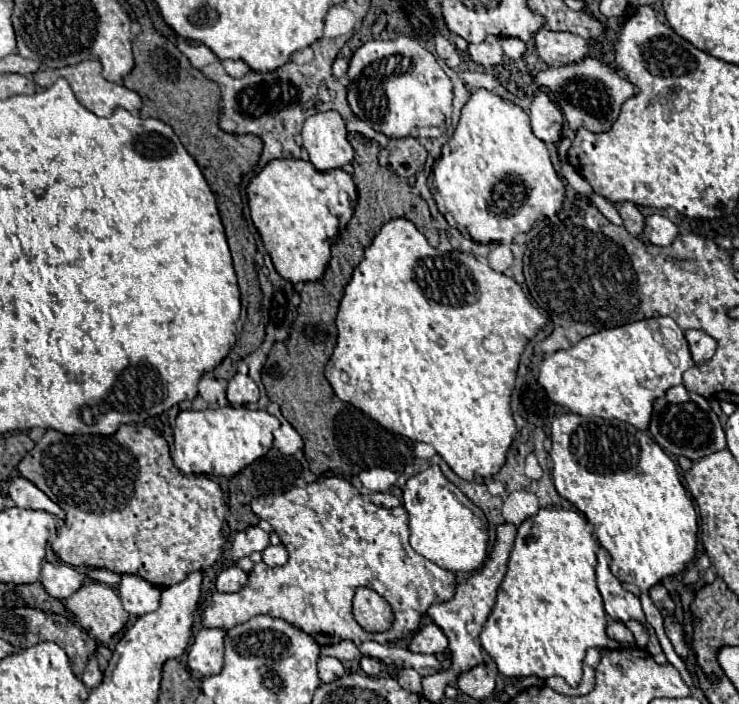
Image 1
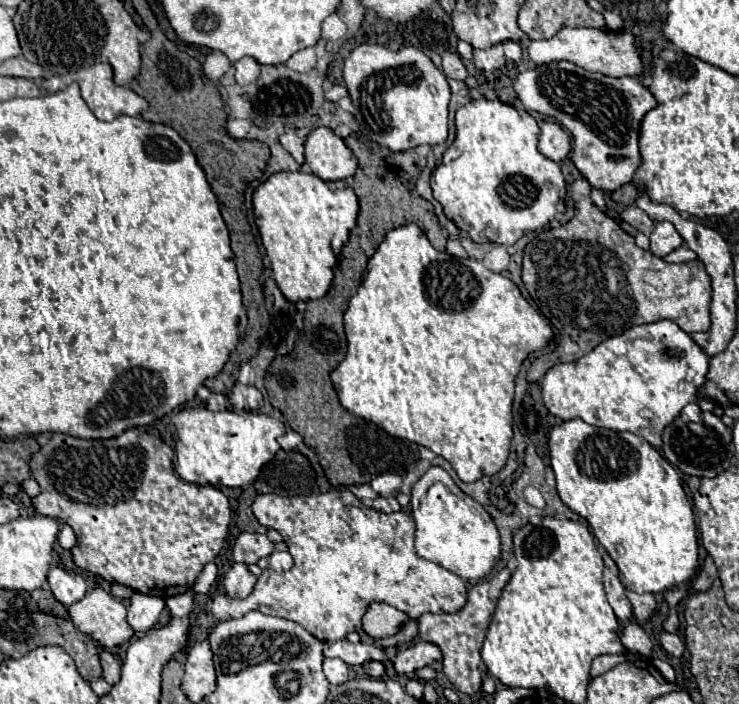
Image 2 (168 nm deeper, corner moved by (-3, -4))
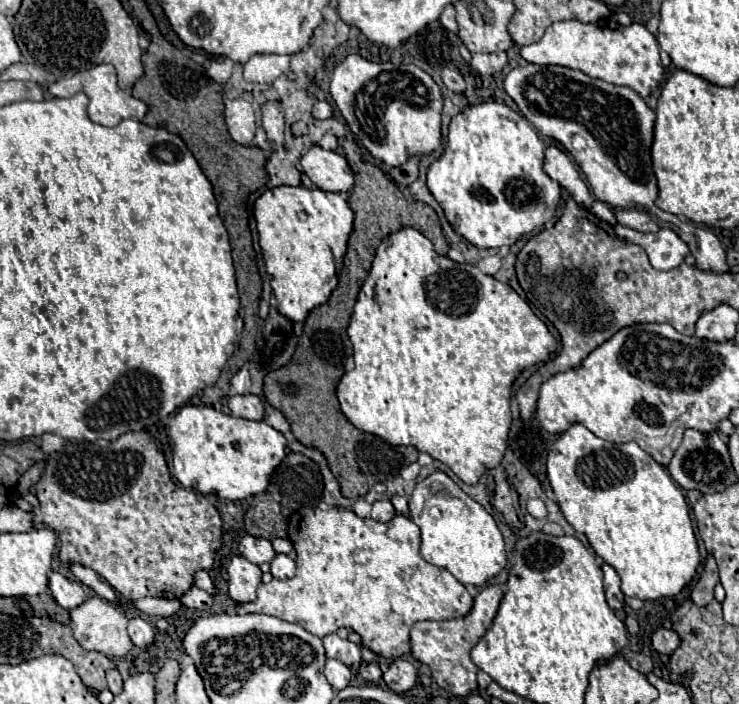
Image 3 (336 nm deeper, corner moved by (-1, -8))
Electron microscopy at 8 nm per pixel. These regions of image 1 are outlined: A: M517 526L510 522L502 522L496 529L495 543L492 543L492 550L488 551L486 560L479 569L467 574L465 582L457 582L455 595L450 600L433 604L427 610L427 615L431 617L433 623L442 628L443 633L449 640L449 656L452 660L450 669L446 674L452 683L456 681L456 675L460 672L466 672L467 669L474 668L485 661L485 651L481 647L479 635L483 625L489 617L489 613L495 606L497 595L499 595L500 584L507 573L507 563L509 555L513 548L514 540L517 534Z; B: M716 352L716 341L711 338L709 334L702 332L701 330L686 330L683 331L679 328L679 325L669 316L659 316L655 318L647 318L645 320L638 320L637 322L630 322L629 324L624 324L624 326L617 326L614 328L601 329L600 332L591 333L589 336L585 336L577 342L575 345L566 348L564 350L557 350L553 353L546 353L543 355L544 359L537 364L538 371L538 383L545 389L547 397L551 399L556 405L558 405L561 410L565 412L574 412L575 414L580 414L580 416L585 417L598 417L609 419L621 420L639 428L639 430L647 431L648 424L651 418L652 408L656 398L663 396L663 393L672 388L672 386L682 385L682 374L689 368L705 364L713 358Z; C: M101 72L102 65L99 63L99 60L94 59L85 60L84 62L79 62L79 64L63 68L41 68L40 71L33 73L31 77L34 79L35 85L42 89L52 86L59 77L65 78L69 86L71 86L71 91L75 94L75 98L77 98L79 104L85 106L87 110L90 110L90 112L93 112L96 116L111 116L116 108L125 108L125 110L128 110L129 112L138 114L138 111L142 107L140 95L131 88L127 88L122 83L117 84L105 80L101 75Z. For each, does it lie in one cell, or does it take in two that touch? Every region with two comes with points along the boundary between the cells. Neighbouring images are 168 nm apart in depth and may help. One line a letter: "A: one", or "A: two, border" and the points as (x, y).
A: one
B: two, border (684, 331), (683, 335), (686, 339), (690, 358), (695, 365)
C: one

